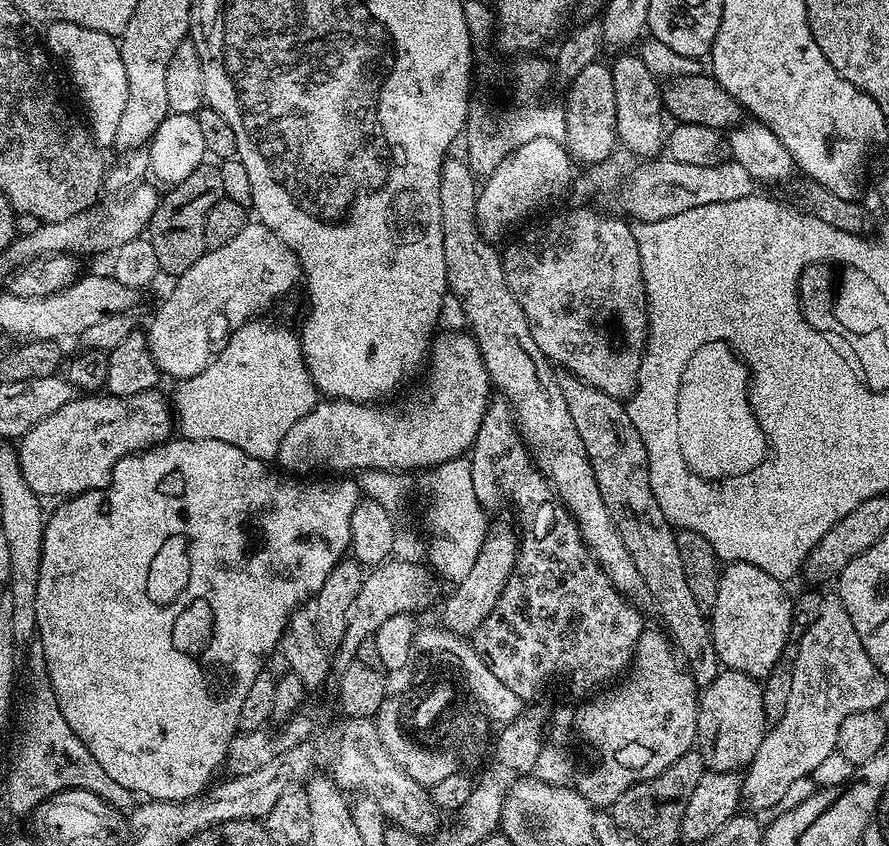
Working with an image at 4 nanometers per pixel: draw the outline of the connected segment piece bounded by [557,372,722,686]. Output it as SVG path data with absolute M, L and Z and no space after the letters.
M561 373L557 384L578 436L586 447L602 500L626 550L630 550L630 558L634 558L634 566L638 566L638 574L642 574L646 582L646 590L650 590L654 608L664 619L663 627L674 641L696 685L707 686L720 676L722 665L718 650L714 650L709 617L694 599L690 582L686 582L686 570L676 541L677 529L672 527L666 514L662 514L662 506L658 506L650 488L648 455L642 436L623 401L602 393L572 373Z

